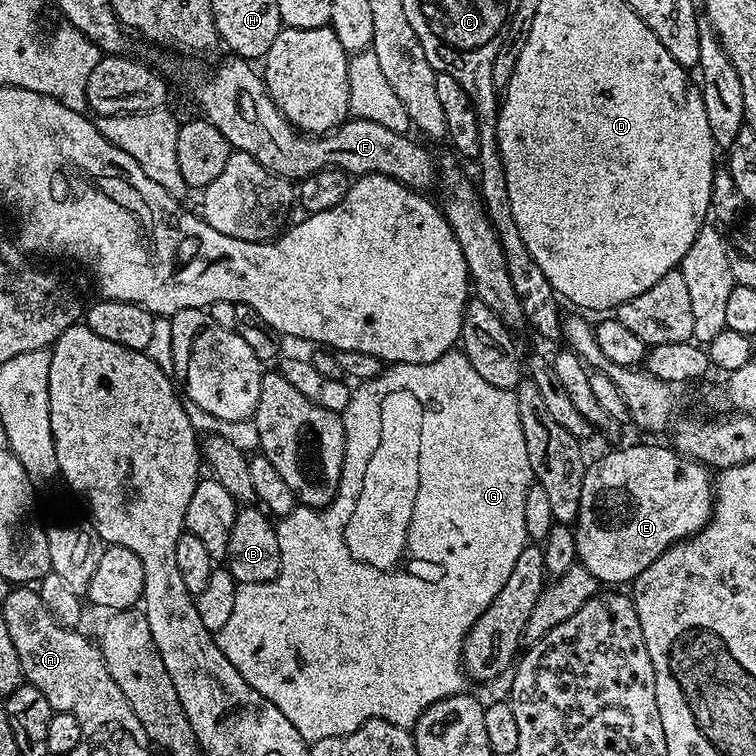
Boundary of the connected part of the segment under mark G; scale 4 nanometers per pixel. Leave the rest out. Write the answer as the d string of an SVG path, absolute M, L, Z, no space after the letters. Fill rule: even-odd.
M460 350L442 354L442 358L428 360L425 364L396 362L385 368L388 369L381 376L376 376L373 380L364 380L360 385L355 385L352 388L352 397L346 406L346 410L342 413L344 421L344 465L340 475L340 491L337 492L335 500L325 507L328 509L324 513L316 512L320 510L312 506L298 506L289 516L283 517L275 525L278 550L280 551L280 575L271 584L239 585L236 589L236 614L232 617L232 622L222 626L214 636L216 645L220 647L222 654L232 663L234 670L259 696L274 702L274 706L278 706L278 710L282 710L282 714L286 714L286 722L290 722L290 726L294 726L294 730L298 730L298 734L305 742L315 742L331 736L345 736L354 730L358 730L368 720L385 720L399 728L411 729L415 725L417 717L429 705L441 700L443 696L455 696L458 691L456 670L459 671L462 662L464 638L474 626L474 622L478 622L480 615L488 609L490 602L494 602L498 590L502 590L502 586L506 586L506 578L510 578L510 574L514 570L514 562L518 562L518 554L526 547L524 503L533 479L530 470L530 454L526 454L526 434L522 434L522 418L519 414L515 391L511 388L499 388L491 385L486 378L482 378L482 374L478 374L478 370L474 370L474 366L469 362L467 356Z

